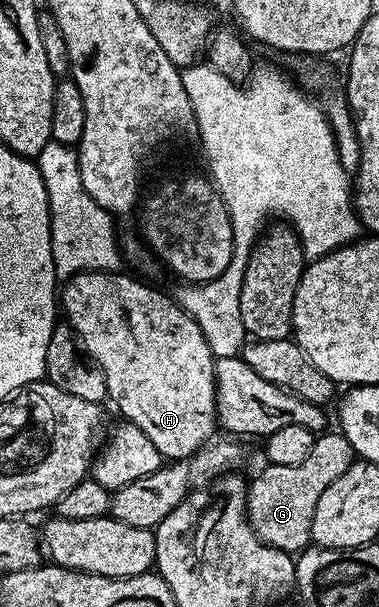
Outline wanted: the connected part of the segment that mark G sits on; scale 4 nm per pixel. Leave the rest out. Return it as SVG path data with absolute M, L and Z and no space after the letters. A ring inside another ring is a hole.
M338 430L315 435L308 458L304 458L304 462L296 462L296 466L267 463L266 469L254 481L249 481L246 490L246 517L250 519L258 539L291 554L301 553L311 543L312 514L316 514L320 494L324 494L324 490L328 490L328 486L332 486L332 482L336 482L336 478L355 463L354 448Z

